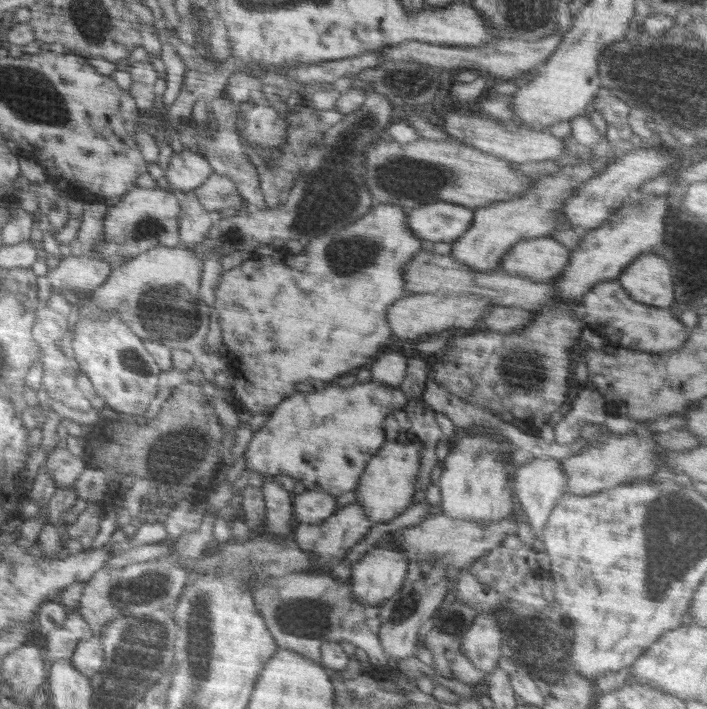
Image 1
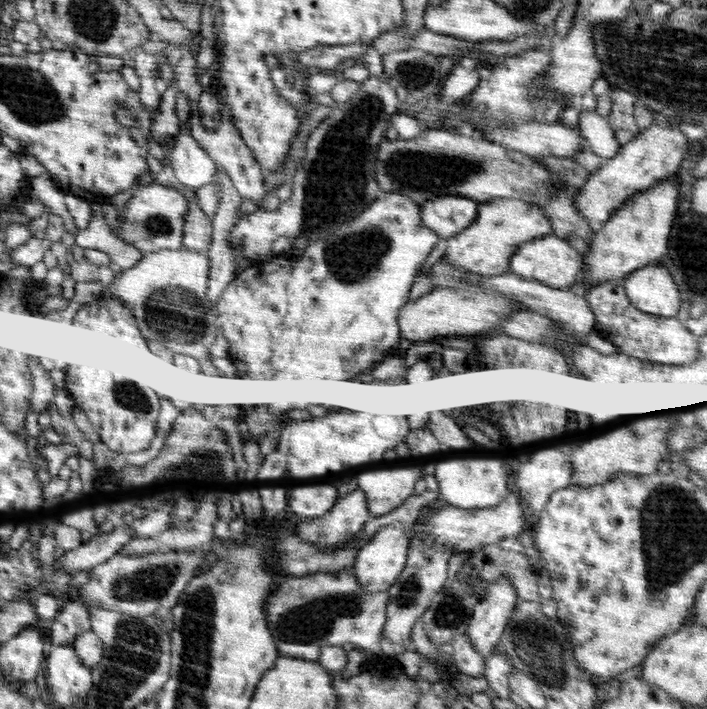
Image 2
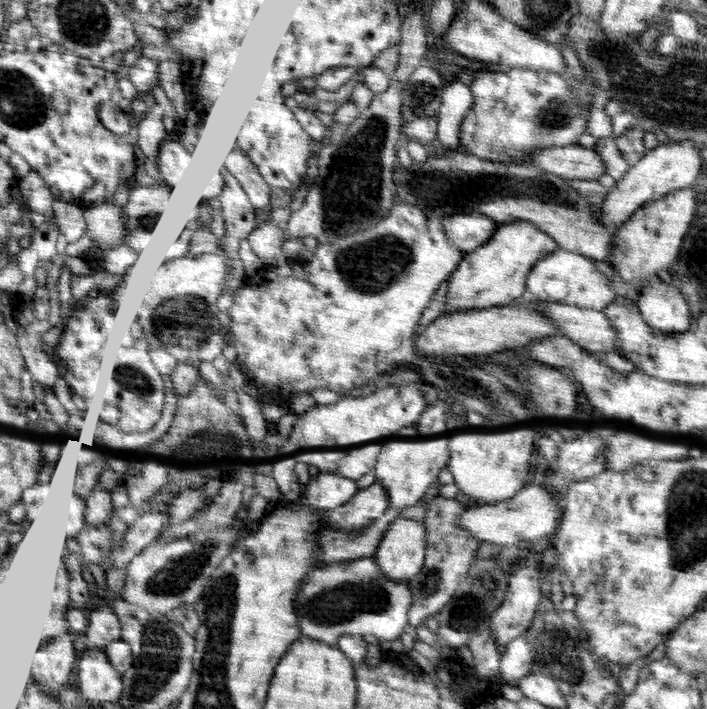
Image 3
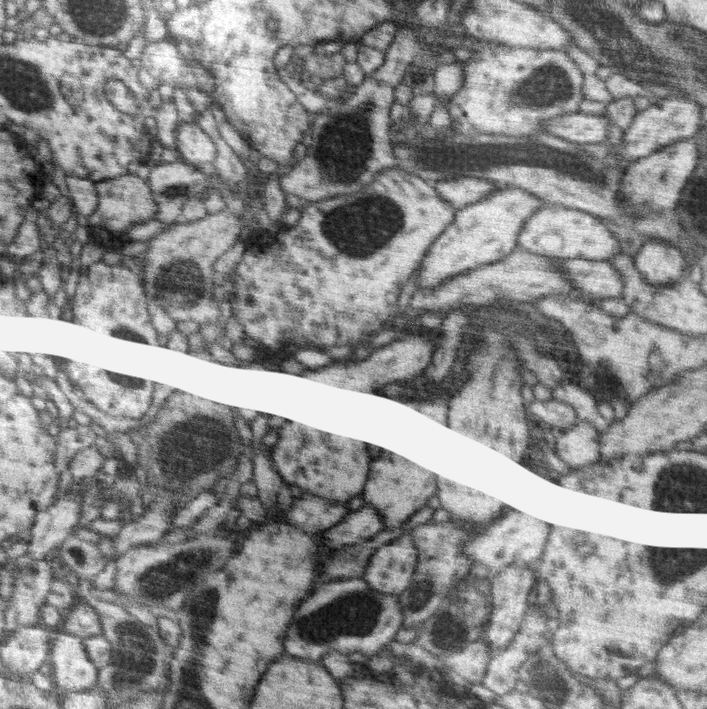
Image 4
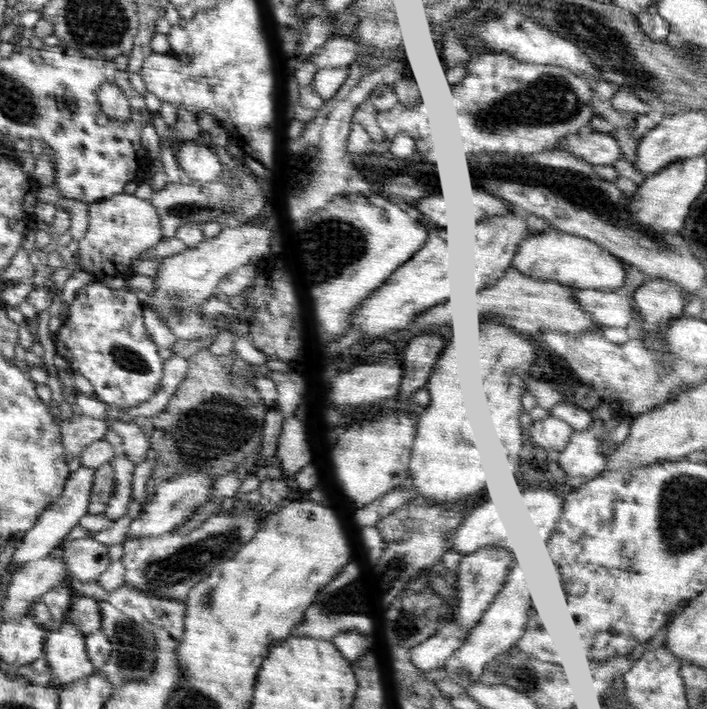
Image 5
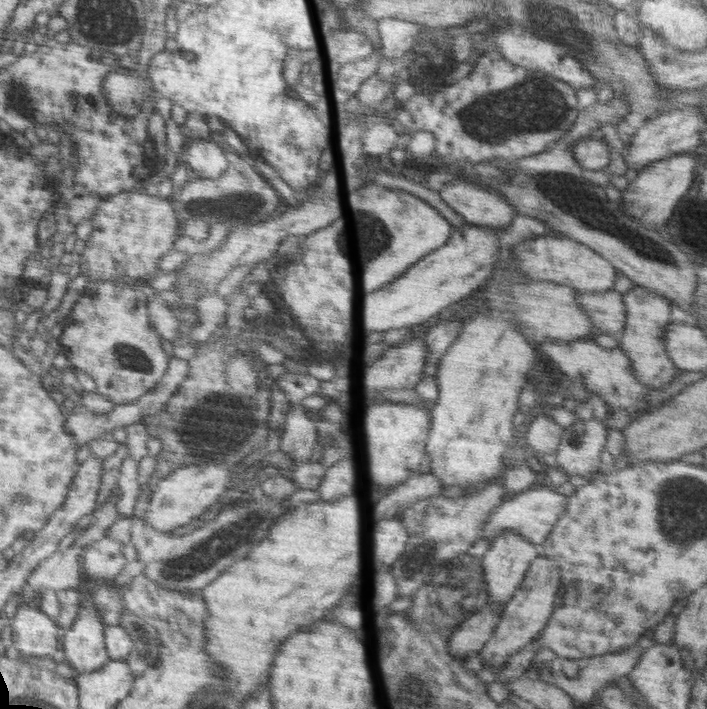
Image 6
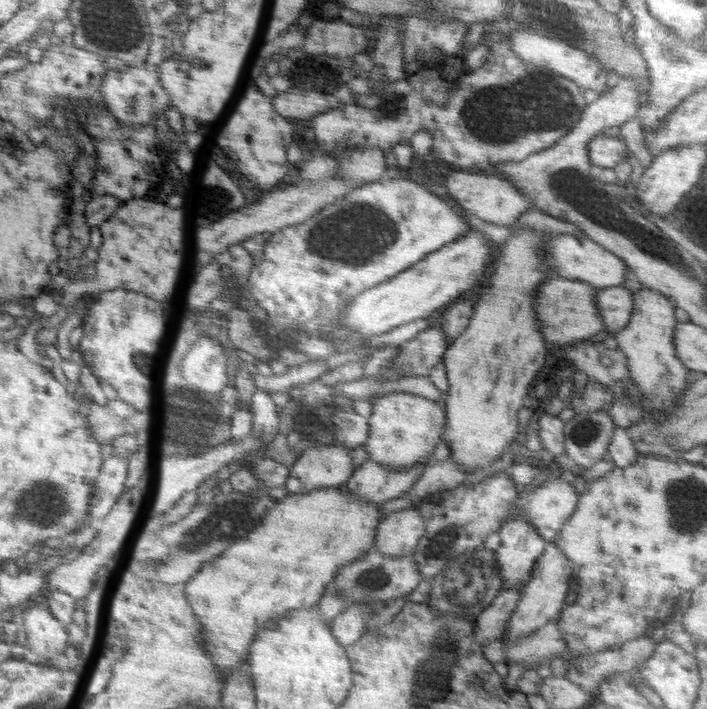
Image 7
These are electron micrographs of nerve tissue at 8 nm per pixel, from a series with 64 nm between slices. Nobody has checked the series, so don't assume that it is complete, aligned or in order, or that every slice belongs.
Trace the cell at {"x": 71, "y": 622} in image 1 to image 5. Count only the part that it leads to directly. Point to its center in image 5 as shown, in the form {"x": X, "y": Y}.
{"x": 85, "y": 614}

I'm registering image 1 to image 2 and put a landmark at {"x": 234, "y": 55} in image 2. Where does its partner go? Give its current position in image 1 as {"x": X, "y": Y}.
{"x": 232, "y": 68}

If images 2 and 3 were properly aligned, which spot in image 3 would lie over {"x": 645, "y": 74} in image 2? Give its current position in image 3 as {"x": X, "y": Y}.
{"x": 656, "y": 102}

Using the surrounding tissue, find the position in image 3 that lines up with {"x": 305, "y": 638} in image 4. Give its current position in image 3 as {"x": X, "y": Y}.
{"x": 322, "y": 615}

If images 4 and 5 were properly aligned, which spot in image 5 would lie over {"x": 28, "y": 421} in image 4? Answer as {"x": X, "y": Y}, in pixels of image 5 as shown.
{"x": 30, "y": 416}

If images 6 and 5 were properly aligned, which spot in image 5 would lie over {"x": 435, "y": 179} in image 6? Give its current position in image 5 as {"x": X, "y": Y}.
{"x": 415, "y": 185}

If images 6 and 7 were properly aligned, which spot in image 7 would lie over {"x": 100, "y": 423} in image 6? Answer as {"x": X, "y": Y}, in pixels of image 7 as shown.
{"x": 118, "y": 431}

